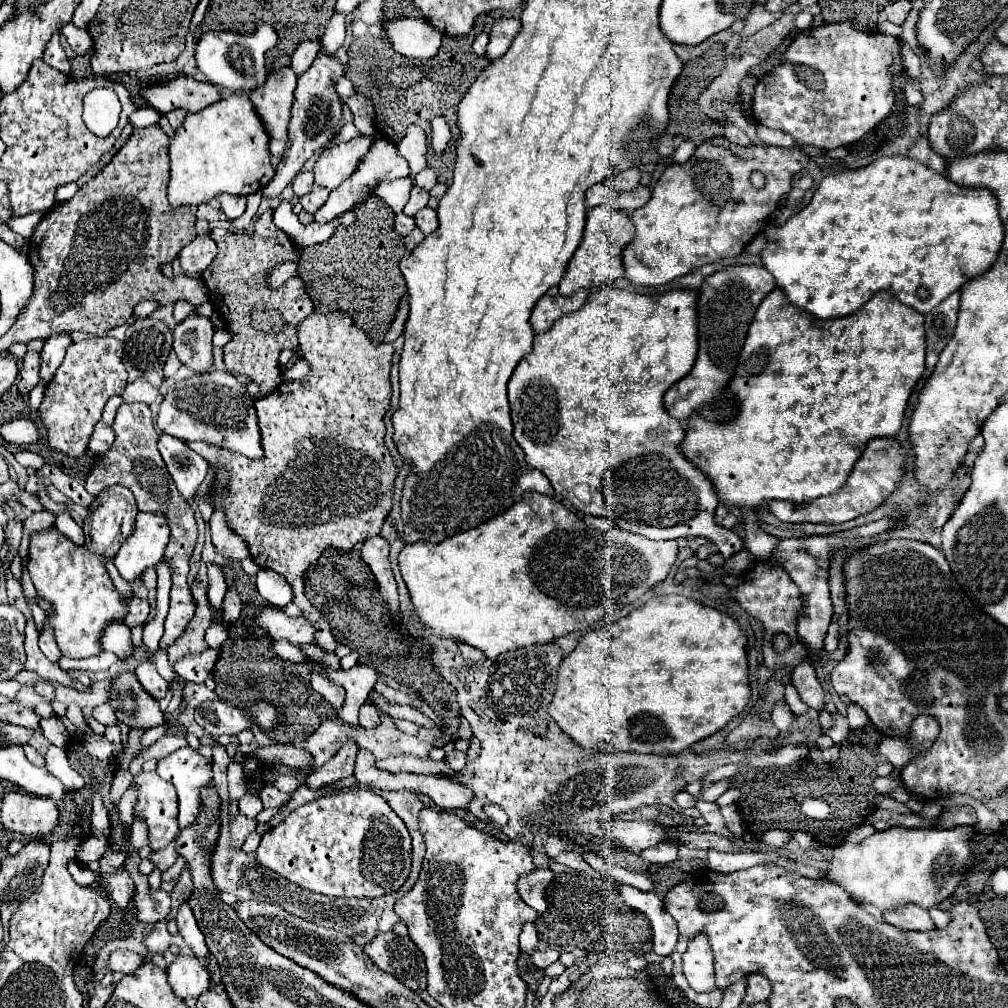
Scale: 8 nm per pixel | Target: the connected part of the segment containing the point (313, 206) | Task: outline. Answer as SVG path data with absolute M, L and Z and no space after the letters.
M313 185L313 189L299 199L299 203L303 205L303 211L315 213L327 201L327 195L329 195L327 189L321 189L319 185Z

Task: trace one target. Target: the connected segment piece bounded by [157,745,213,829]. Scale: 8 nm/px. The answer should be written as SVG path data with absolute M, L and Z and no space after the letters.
M181 747L157 763L157 773L163 775L179 795L179 827L187 827L197 819L201 799L199 791L213 777L211 759L199 755L193 747Z

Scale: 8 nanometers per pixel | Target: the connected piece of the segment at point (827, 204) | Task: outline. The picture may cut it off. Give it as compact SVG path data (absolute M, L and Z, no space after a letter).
M893 155L893 157L881 157L861 169L839 171L839 173L827 175L819 183L817 191L813 193L811 203L805 209L795 213L781 227L767 225L763 235L767 239L767 245L761 251L761 259L765 263L765 269L775 277L777 287L785 291L787 299L795 307L799 307L819 319L835 319L835 317L845 317L849 313L855 313L861 305L865 305L881 289L891 291L901 303L905 303L925 315L931 309L935 309L945 297L949 297L953 291L959 291L963 287L963 283L967 283L969 279L975 279L975 277L983 275L987 269L991 269L991 265L997 261L1001 245L1003 245L1003 223L1001 223L999 211L997 211L997 197L991 191L987 191L985 187L961 187L961 185L949 181L945 175L929 169L927 165L923 165L917 159L911 159L907 155Z

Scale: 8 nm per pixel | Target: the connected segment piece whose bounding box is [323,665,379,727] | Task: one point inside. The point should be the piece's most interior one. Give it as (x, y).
(358, 681)

